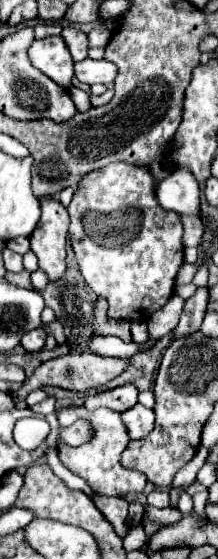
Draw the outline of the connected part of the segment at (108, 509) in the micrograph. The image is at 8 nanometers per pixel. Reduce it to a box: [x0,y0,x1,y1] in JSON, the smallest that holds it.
[90,493,130,537]

